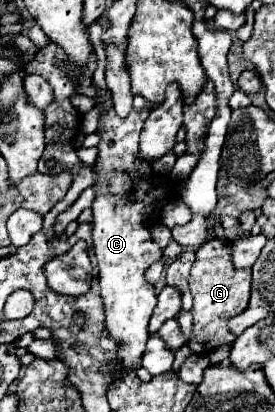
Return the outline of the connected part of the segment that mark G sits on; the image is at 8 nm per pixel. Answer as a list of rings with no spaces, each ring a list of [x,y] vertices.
[[[212,238],[202,248],[196,250],[196,262],[192,266],[190,274],[190,292],[194,296],[192,306],[192,336],[188,340],[188,346],[196,354],[208,354],[212,348],[222,344],[232,344],[236,336],[228,328],[228,320],[232,316],[238,316],[246,310],[250,300],[250,284],[252,284],[252,270],[236,270],[232,264],[232,250],[226,242]]]

